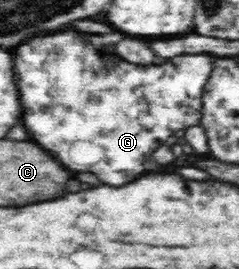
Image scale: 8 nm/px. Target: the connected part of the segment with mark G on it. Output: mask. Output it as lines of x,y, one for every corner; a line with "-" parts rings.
76,31
38,37
16,49
16,79
22,101
22,121
32,141
72,171
92,171
108,185
124,185
144,173
144,161
176,129
196,125
201,118
201,98
212,73
214,57
206,53
182,55
162,65
130,65
118,55
102,55

